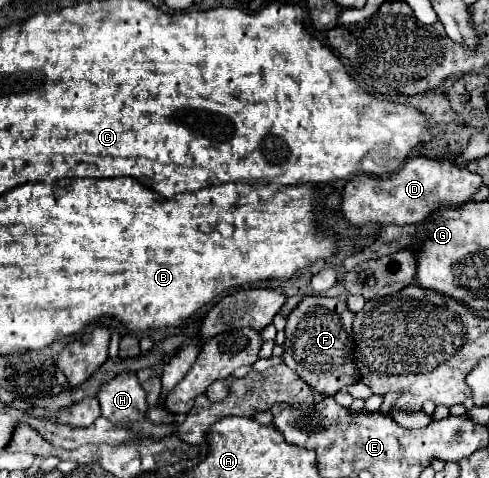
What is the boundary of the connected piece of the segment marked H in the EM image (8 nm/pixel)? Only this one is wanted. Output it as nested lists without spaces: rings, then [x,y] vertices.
[[[120,372],[102,384],[96,394],[102,416],[112,422],[136,422],[146,418],[146,392],[134,372]]]

